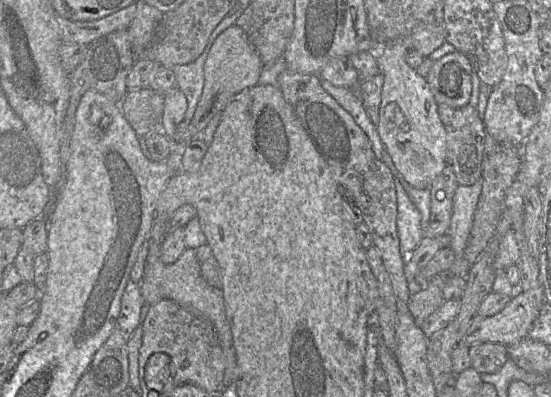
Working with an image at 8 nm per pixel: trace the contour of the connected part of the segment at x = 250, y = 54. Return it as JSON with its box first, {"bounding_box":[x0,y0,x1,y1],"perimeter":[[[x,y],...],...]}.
{"bounding_box":[190,24,262,134],"perimeter":[[[234,24],[220,33],[213,42],[204,63],[203,92],[190,120],[190,131],[193,134],[201,132],[216,114],[221,114],[236,94],[257,85],[262,67],[259,55],[242,28]]]}

